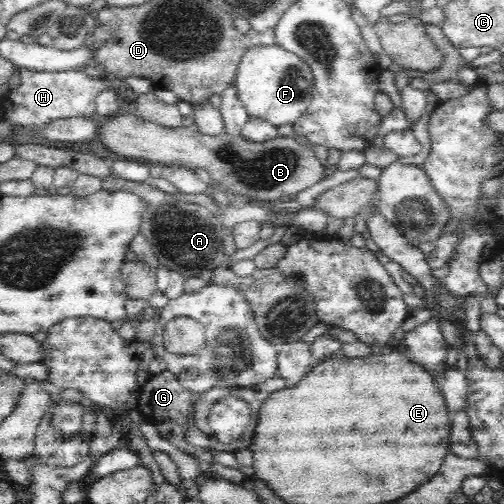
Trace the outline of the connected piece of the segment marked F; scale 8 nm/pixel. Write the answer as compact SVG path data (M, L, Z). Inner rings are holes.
M276 43L249 47L242 55L234 79L249 114L240 133L252 142L278 138L277 126L295 123L310 106L315 82L310 66Z

